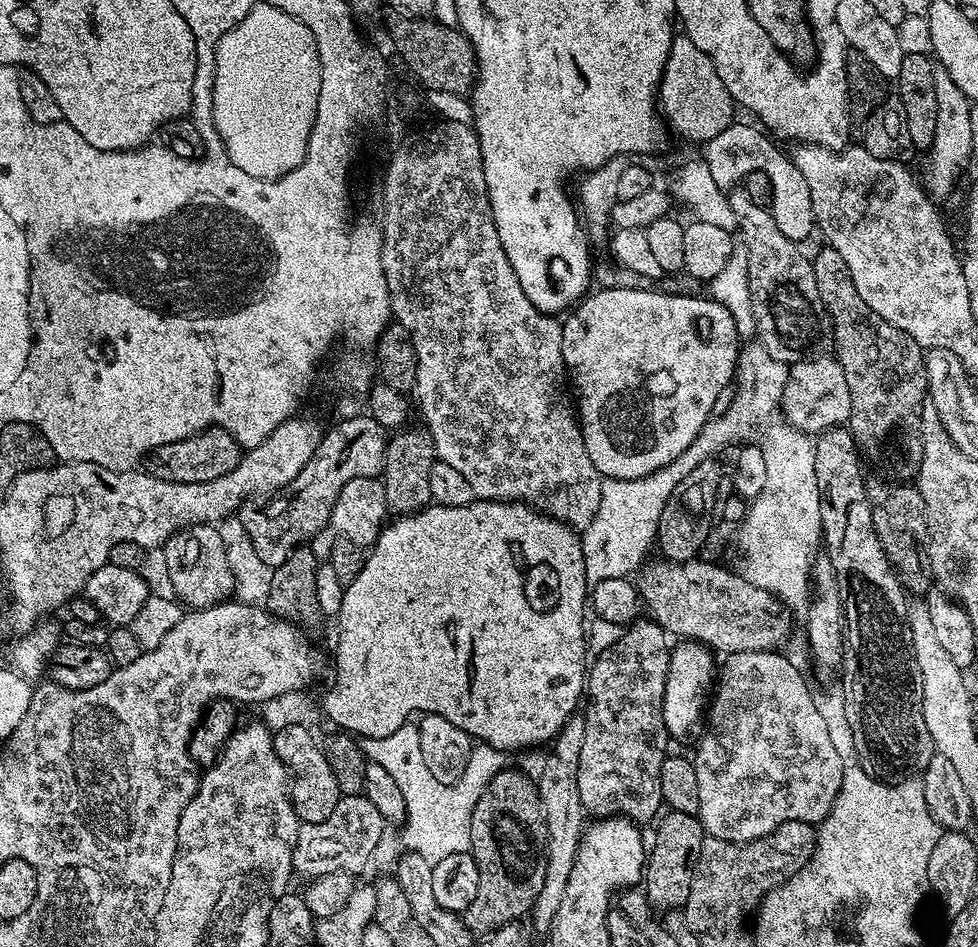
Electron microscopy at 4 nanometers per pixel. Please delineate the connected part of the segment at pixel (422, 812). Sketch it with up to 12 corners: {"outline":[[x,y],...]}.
{"outline":[[415,727],[359,737],[402,790],[407,851],[434,865],[471,849],[470,818],[505,753],[477,743],[445,782]]}

